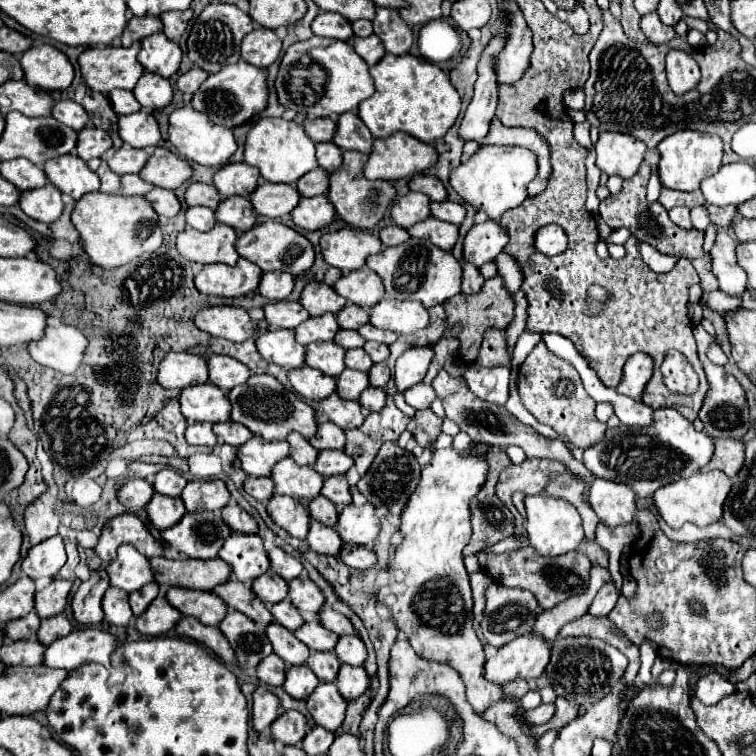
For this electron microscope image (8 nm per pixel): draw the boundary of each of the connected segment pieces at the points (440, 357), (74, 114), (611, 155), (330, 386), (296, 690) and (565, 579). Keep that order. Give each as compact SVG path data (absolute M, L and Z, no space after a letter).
M443 337L441 341L437 341L437 345L435 345L435 357L433 357L433 361L429 365L429 369L423 378L423 383L432 383L433 379L437 376L437 371L443 367L443 363L449 357L457 355L457 347L459 347L459 343L455 339L445 339Z
M71 99L57 101L53 105L53 109L51 109L51 115L55 119L59 119L63 125L67 125L67 127L71 127L75 131L81 131L87 125L87 121L89 121L87 111L79 103L75 103Z
M607 131L599 135L595 151L597 151L597 167L603 173L629 179L639 171L647 145L641 139L635 139L627 133Z
M303 365L299 369L291 369L287 373L287 379L301 397L311 399L311 401L321 401L335 391L333 377L327 377L327 375L315 371L313 367L307 367L307 365Z
M307 665L289 667L285 673L283 689L293 699L307 699L307 695L319 685L319 679L315 679L315 673Z
M523 547L511 553L503 553L503 555L491 555L491 553L481 551L477 557L481 563L481 569L489 573L493 581L507 587L529 589L535 595L541 609L551 609L557 603L583 593L587 589L587 579L589 579L589 569L591 569L587 555L581 551L569 551L557 557L541 557L541 555L535 555L531 547Z

